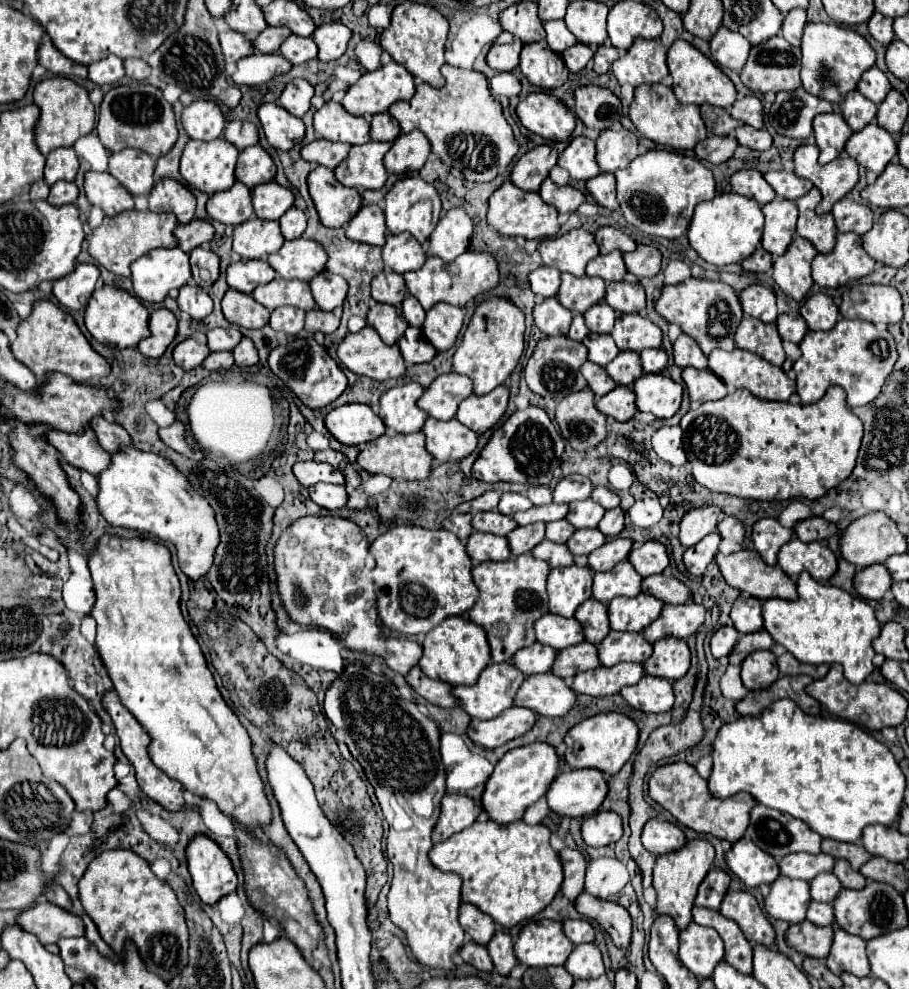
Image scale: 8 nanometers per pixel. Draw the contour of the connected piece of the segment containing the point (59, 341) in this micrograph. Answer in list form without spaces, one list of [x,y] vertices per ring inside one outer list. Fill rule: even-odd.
[[[38,301],[32,315],[22,319],[16,333],[18,337],[12,343],[12,353],[36,375],[38,381],[46,379],[46,373],[64,373],[76,383],[88,383],[90,379],[110,375],[110,363],[92,349],[72,315],[50,301]]]

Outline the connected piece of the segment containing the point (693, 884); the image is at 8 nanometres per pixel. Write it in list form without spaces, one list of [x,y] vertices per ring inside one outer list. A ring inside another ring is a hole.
[[[692,839],[682,847],[682,851],[674,851],[674,855],[662,855],[654,863],[654,889],[658,893],[656,911],[666,913],[676,921],[678,929],[684,929],[692,921],[692,907],[696,899],[696,891],[700,881],[706,877],[714,861],[714,847],[706,839]]]

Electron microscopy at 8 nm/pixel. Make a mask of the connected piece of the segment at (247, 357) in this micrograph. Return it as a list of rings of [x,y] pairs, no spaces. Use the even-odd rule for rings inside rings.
[[[244,337],[232,353],[234,353],[234,361],[238,367],[250,367],[258,363],[258,351],[248,337]]]

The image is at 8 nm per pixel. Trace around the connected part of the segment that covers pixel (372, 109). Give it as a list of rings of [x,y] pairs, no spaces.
[[[396,61],[362,75],[344,95],[342,107],[352,115],[376,115],[388,111],[398,99],[414,95],[414,77]]]

